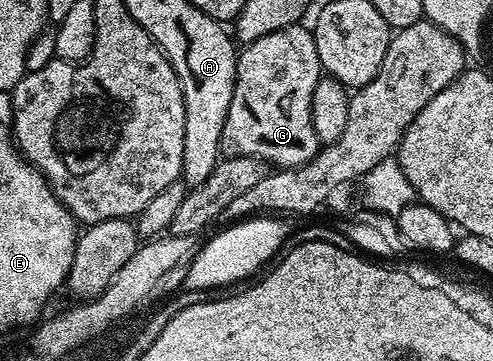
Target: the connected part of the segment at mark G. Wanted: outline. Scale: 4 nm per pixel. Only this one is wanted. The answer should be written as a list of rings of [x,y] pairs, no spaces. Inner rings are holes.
[[[305,24],[289,25],[280,31],[272,31],[268,35],[260,35],[260,39],[249,42],[239,52],[238,66],[236,67],[236,87],[232,91],[232,107],[228,107],[228,119],[224,119],[224,135],[222,136],[222,147],[227,154],[236,157],[258,157],[265,161],[267,166],[279,169],[294,169],[297,165],[307,165],[316,154],[320,144],[312,127],[312,91],[316,91],[316,83],[322,80],[324,70],[320,63],[320,55],[316,55],[316,43],[314,34]]]

